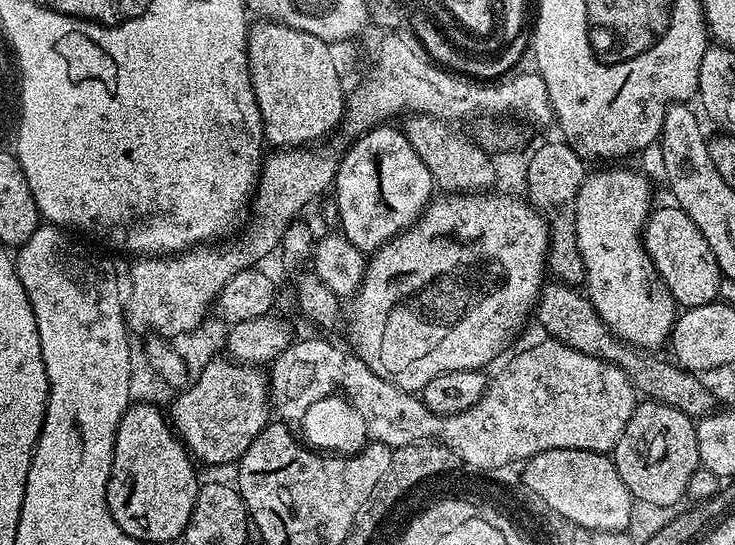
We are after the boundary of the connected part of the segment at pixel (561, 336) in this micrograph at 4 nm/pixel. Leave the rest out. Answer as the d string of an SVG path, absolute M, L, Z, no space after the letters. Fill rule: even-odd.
M559 282L545 283L540 289L540 299L534 309L534 320L545 328L547 335L554 340L560 340L584 354L597 356L599 360L609 360L627 374L632 387L641 397L656 400L659 404L674 406L688 416L699 418L707 416L717 407L712 392L703 384L699 375L685 371L671 359L659 360L659 355L651 351L629 344L627 340L620 340L602 322L602 318L594 310L587 295L577 290L571 284Z

